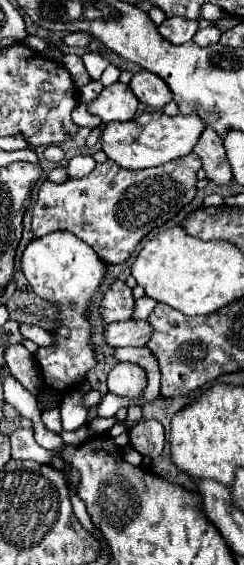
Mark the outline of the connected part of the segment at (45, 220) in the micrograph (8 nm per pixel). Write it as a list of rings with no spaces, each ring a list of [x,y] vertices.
[[[195,152],[169,160],[155,168],[125,170],[117,162],[107,160],[79,180],[55,184],[45,180],[39,188],[39,198],[33,206],[33,234],[37,238],[67,230],[87,242],[105,264],[121,264],[129,260],[137,244],[153,230],[167,224],[179,214],[197,194],[197,172],[201,158]]]

